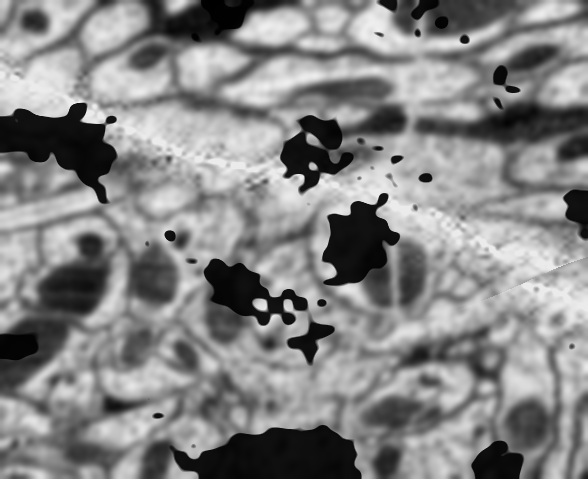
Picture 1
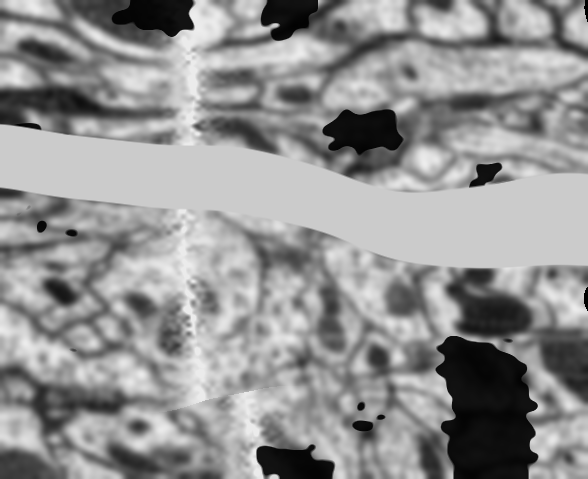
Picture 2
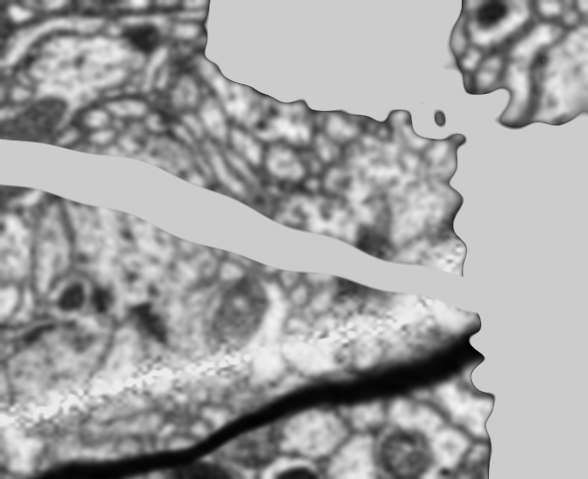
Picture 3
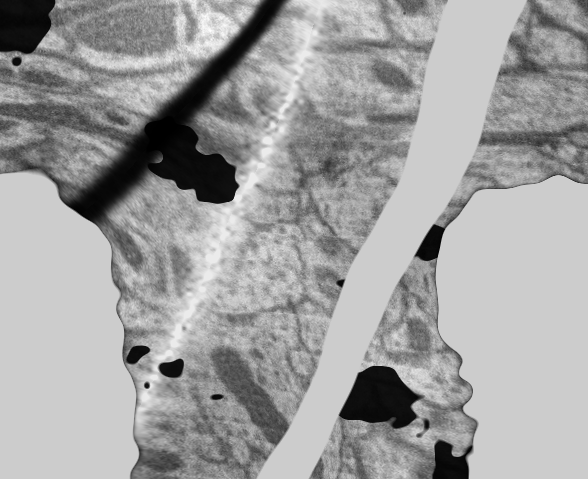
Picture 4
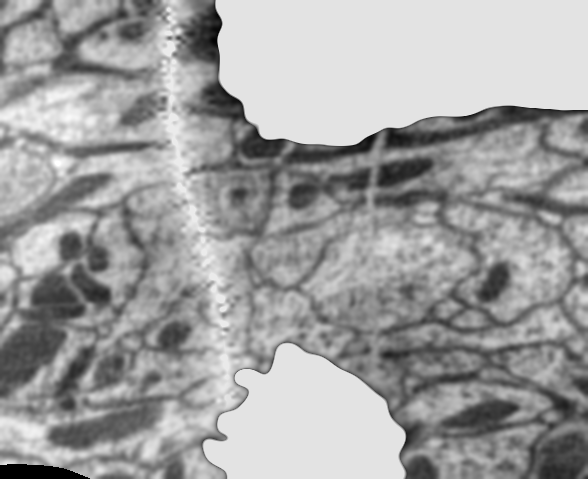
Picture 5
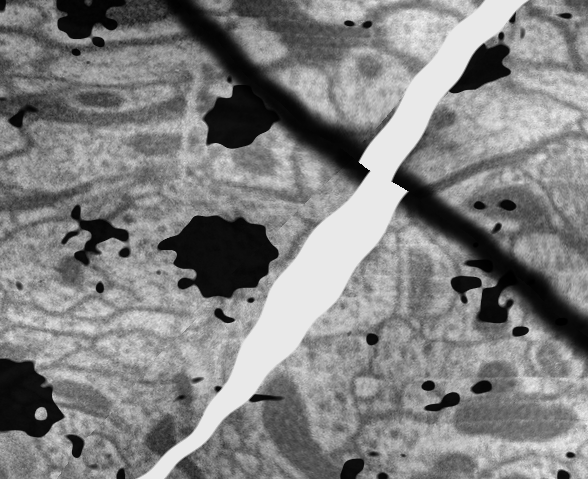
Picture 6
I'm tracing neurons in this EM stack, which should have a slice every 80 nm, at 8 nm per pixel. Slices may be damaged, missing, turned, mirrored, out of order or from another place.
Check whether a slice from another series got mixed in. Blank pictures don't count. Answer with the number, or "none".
3

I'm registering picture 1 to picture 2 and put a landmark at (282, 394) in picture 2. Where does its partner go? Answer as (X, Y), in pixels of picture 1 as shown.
(297, 391)

